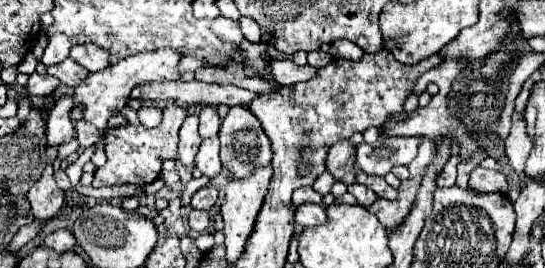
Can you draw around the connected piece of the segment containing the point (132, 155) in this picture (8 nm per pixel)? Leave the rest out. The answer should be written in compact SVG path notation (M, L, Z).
M170 104L164 108L164 120L156 128L146 128L146 126L118 126L118 128L108 128L106 130L106 156L108 162L94 172L94 182L92 186L108 186L108 184L134 184L134 186L146 186L154 182L160 172L162 172L162 162L166 158L176 158L176 148L178 148L178 130L182 122L186 120L186 110L182 106Z

